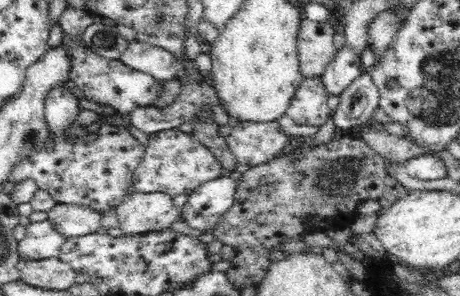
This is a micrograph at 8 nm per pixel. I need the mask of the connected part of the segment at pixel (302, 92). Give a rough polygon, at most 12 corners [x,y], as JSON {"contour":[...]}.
{"contour":[[320,77],[304,78],[286,110],[300,126],[323,125],[330,97]]}

